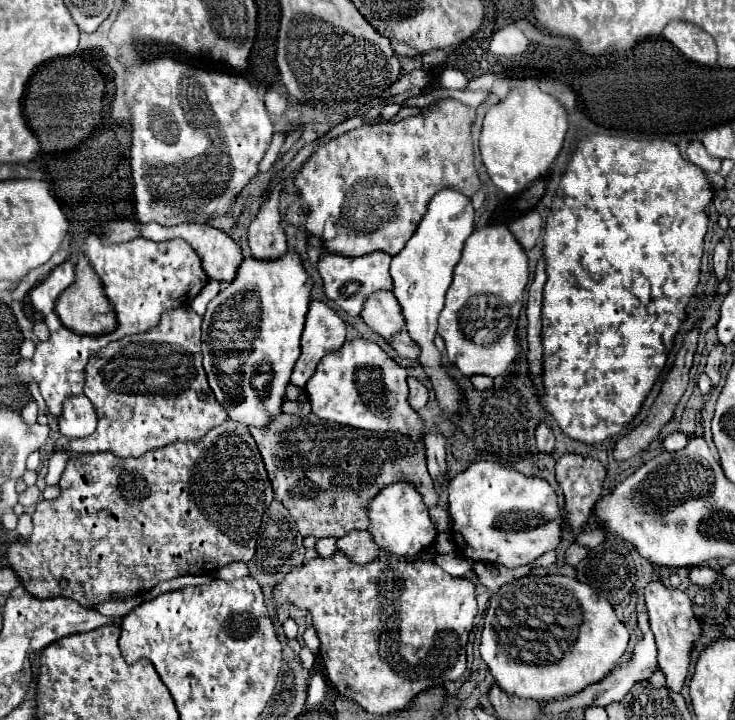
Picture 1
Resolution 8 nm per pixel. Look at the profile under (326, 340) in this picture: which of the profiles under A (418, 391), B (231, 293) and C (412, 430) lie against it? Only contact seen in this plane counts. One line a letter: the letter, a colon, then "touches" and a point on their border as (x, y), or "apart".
A: apart
B: touches (299, 342)
C: touches (320, 360)

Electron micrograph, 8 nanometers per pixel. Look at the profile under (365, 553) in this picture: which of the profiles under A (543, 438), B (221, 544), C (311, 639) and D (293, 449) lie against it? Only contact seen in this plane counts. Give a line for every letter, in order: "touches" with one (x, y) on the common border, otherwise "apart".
A: apart
B: apart
C: apart
D: touches (351, 531)

